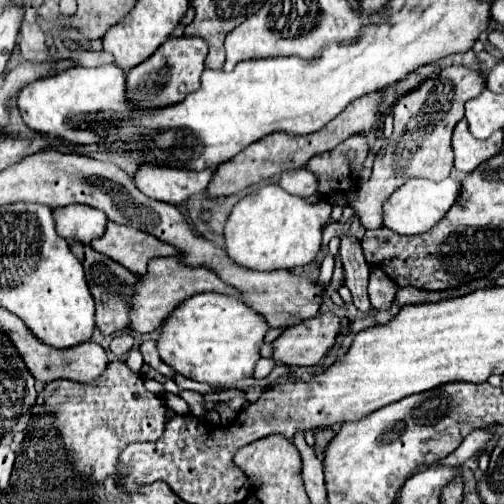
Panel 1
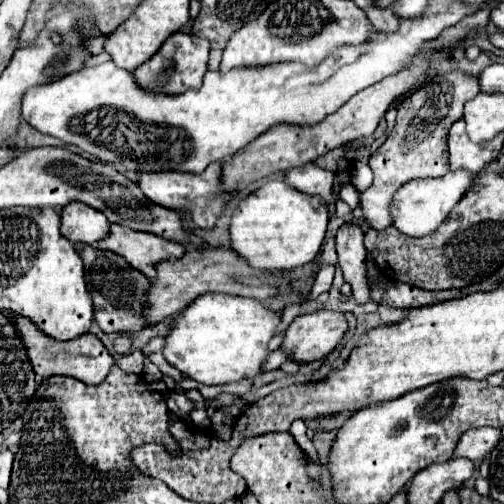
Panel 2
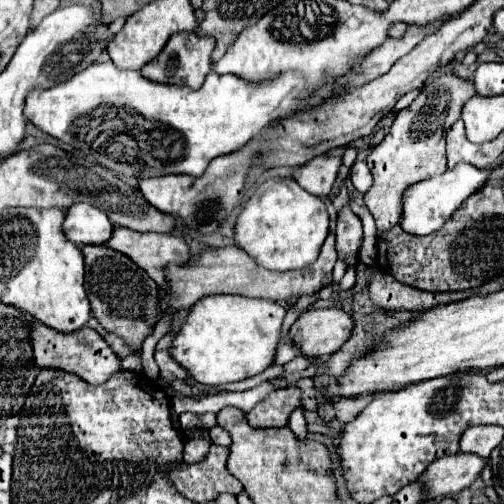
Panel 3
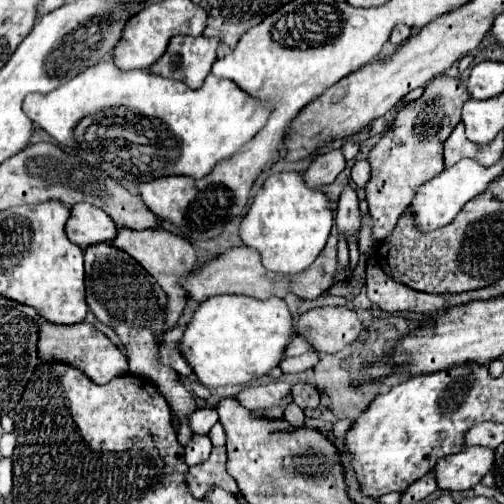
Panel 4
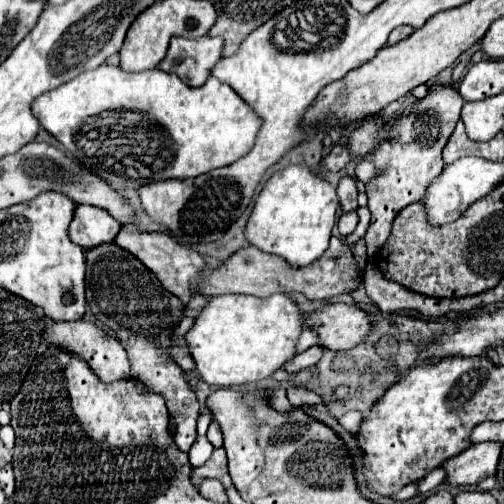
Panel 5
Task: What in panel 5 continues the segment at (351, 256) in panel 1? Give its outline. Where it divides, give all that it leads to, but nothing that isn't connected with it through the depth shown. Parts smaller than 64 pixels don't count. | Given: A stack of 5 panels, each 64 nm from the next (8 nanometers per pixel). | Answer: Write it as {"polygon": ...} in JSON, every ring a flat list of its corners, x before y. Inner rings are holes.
{"polygon":[[346,176,340,180,338,184,338,198,340,198,340,212,342,214,348,214,348,212,354,212,358,208,358,190,356,190,356,180]]}

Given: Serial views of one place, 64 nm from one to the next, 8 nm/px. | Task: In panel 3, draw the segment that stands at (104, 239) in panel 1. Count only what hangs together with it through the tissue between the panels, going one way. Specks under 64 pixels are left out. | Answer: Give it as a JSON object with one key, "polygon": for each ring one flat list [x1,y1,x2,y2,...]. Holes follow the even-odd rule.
{"polygon":[[116,226,112,238,106,242,108,248,114,248,126,254,136,266,140,266,158,286,164,286,164,266,170,262,186,264,190,258,188,244,180,236,172,234,140,234,128,228]]}

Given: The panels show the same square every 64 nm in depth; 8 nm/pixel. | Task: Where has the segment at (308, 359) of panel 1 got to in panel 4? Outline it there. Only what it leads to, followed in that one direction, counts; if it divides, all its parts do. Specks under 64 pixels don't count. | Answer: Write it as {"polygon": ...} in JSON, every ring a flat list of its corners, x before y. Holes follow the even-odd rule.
{"polygon":[[326,306,304,312,294,328,294,334,304,336,316,352,334,354,358,338,362,322,346,306]]}

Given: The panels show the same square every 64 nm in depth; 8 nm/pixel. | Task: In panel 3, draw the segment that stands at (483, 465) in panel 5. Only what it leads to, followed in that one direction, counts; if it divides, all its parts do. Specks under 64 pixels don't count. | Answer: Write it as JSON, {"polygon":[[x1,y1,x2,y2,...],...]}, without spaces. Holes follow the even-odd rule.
{"polygon":[[462,452,432,462,418,478,420,484,424,486,422,502,440,496,454,496,460,490,468,488,480,476,484,464,486,464,484,458]]}

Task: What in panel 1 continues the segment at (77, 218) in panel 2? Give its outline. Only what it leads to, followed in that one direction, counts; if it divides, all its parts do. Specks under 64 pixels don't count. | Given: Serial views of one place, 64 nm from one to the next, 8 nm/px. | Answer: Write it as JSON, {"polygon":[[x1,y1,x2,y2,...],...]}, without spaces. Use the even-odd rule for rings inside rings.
{"polygon":[[70,204,64,208,54,208,56,232,66,240,78,240,90,244,96,236,104,234,106,214,84,204]]}

